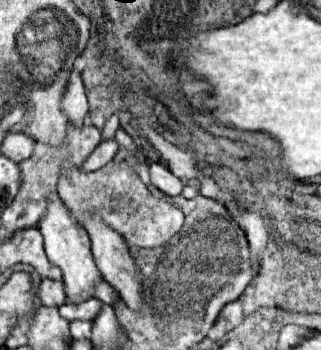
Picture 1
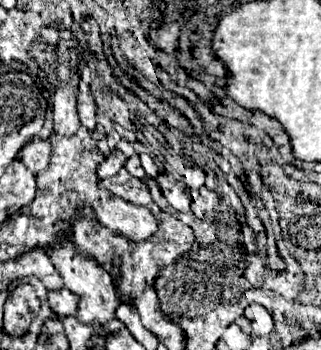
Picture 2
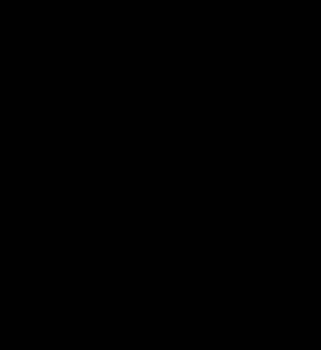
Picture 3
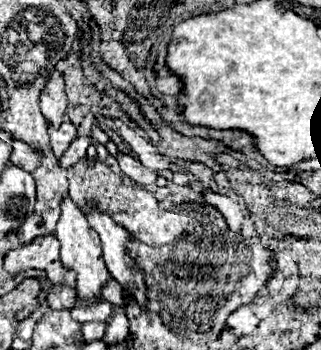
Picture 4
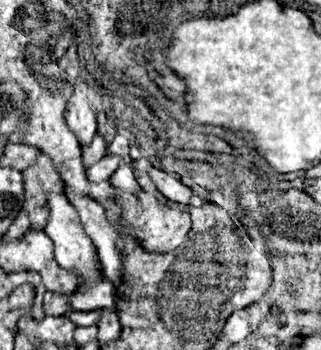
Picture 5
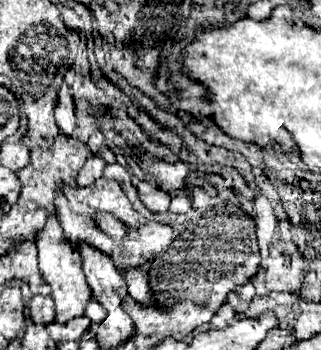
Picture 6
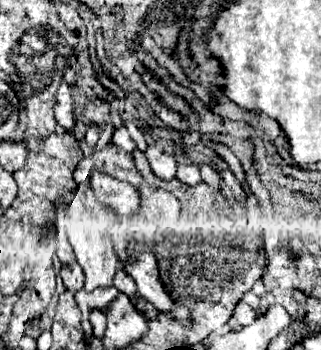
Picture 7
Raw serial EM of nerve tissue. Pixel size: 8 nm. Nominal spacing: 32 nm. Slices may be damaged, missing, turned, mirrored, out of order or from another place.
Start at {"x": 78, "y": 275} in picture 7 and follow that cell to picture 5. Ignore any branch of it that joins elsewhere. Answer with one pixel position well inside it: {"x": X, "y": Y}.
{"x": 54, "y": 305}

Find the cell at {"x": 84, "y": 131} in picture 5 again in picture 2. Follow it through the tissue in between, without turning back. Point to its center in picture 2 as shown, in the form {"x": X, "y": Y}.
{"x": 87, "y": 107}

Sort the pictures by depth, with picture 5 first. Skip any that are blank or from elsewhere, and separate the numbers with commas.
5, 4, 1, 6, 7, 2

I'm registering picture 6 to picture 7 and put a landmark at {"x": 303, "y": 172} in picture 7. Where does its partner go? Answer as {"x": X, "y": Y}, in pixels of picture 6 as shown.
{"x": 317, "y": 173}

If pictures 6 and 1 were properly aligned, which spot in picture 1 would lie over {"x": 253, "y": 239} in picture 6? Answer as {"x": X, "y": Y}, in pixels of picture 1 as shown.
{"x": 245, "y": 256}

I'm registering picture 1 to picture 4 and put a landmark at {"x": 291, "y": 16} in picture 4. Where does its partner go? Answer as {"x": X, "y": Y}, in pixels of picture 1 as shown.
{"x": 302, "y": 20}

